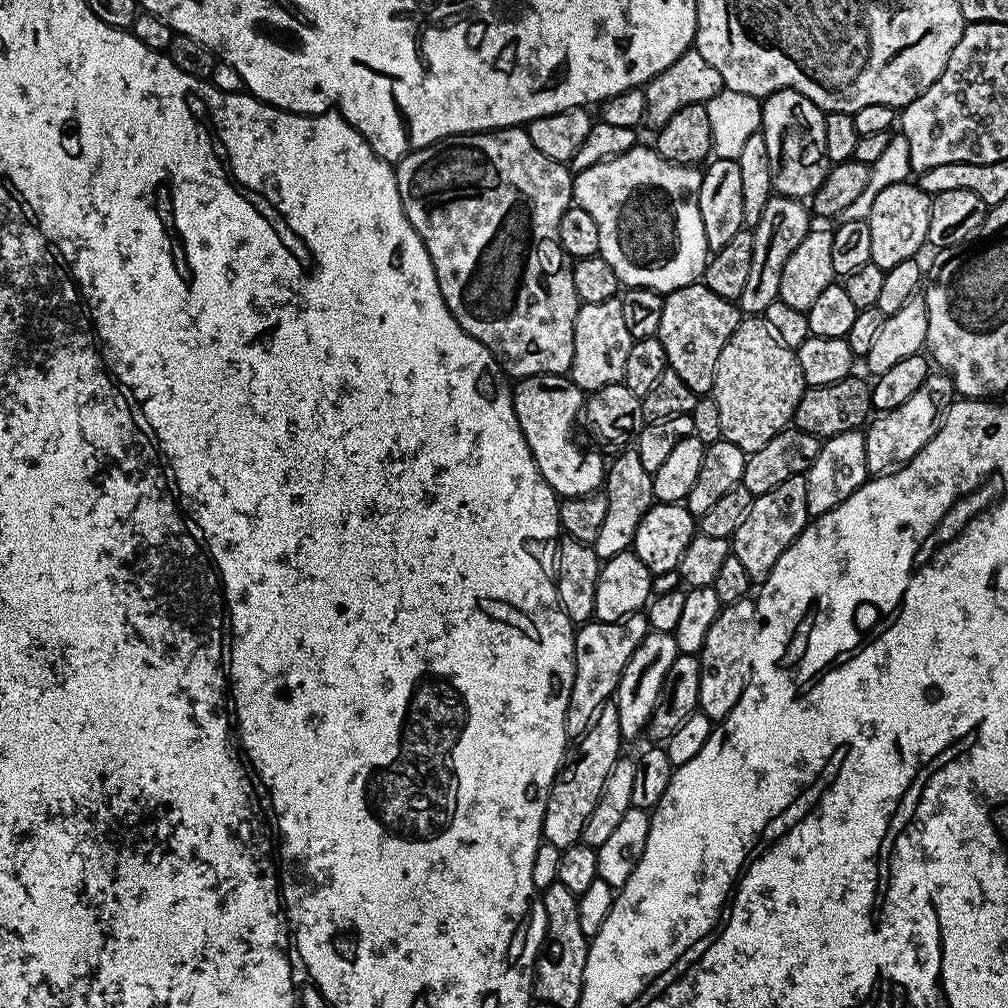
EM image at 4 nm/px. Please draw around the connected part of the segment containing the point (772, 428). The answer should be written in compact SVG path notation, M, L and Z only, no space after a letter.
M762 318L741 319L714 366L710 395L718 402L723 439L734 442L745 454L762 450L774 434L793 423L805 387L795 351L786 347Z

